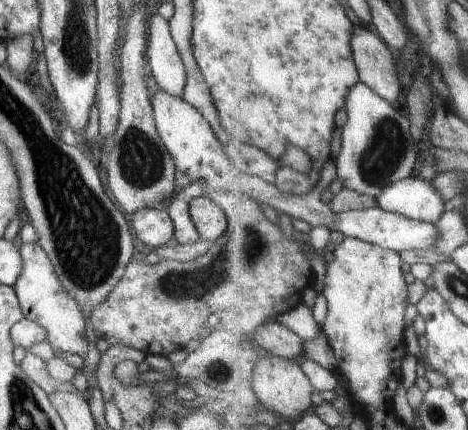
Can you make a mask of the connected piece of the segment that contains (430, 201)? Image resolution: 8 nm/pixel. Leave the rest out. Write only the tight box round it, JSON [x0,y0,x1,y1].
[377,177,446,224]

